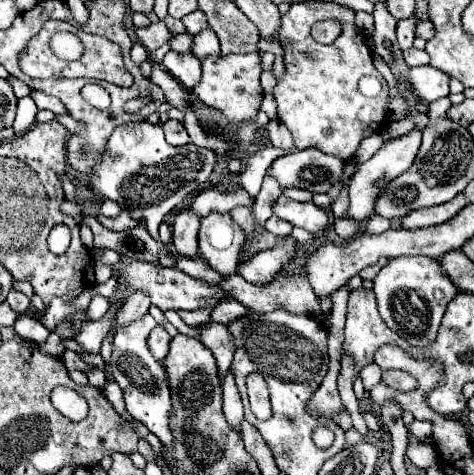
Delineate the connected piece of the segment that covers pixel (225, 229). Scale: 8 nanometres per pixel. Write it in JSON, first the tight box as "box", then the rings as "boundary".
{"box":[199,211,245,273],"boundary":[[[211,211],[199,225],[199,255],[219,273],[235,273],[239,251],[245,245],[243,229],[229,213]]]}

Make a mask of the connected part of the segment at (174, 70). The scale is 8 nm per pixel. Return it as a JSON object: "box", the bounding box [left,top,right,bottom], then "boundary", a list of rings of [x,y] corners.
{"box":[163,51,201,89],"boundary":[[[169,51],[165,57],[163,57],[163,65],[167,67],[167,71],[179,81],[183,83],[185,89],[193,89],[199,79],[201,79],[201,61],[197,57],[193,57],[193,53],[175,53],[175,51]]]}

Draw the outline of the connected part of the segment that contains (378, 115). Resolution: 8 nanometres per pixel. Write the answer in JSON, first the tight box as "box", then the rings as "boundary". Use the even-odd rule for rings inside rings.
{"box":[273,1,389,161],"boundary":[[[311,1],[311,3],[295,3],[291,9],[281,17],[279,27],[279,41],[285,51],[285,73],[277,81],[273,93],[277,99],[277,113],[281,123],[287,125],[287,129],[293,135],[293,143],[297,149],[315,147],[327,155],[335,155],[343,161],[349,161],[355,157],[359,143],[383,129],[387,123],[387,105],[389,105],[389,85],[383,79],[383,75],[373,67],[371,49],[367,47],[367,41],[363,33],[355,25],[355,11],[337,3],[323,3],[323,1]],[[323,19],[337,19],[343,23],[343,33],[331,43],[321,45],[315,43],[311,37],[311,27],[317,21]]]}

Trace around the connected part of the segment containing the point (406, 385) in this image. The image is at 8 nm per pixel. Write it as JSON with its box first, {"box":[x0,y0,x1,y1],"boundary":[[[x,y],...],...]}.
{"box":[383,371,417,391],"boundary":[[[385,371],[383,381],[395,391],[413,391],[417,387],[417,381],[409,373],[403,373],[403,371]]]}

